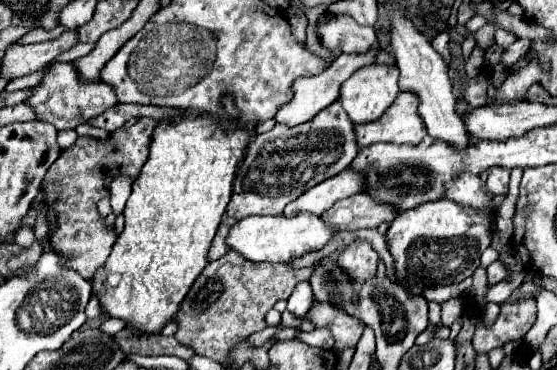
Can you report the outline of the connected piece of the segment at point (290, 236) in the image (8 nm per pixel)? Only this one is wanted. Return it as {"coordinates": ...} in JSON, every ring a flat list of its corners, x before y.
{"coordinates":[[297,214,293,218,271,218,271,216,247,216,231,226,225,244,229,250,243,254,251,262,289,262,305,252,321,250,333,236,333,230,311,214]]}

